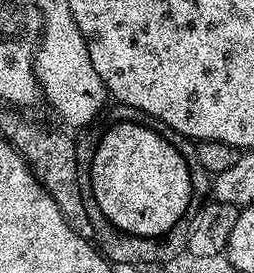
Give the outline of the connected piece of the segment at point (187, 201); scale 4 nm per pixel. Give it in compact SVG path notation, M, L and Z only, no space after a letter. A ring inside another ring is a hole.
M119 121L101 134L90 175L96 201L108 220L132 236L161 238L192 205L189 165L180 151L149 124Z

